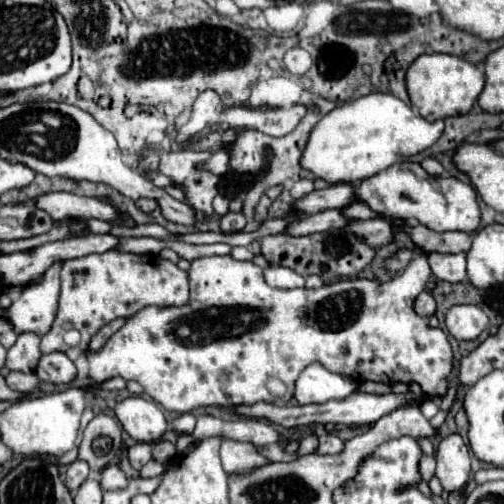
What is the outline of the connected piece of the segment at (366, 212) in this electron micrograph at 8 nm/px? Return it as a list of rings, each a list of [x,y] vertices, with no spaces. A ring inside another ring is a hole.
[[[351,202],[351,204],[347,204],[343,208],[343,214],[347,218],[351,218],[351,220],[355,220],[355,218],[367,220],[367,218],[377,218],[379,216],[377,212],[371,212],[371,208],[367,208],[367,204],[363,204],[363,202]]]

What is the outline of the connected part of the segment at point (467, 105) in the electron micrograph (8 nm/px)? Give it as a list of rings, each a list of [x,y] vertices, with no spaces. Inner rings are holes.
[[[423,54],[407,70],[407,92],[409,92],[411,104],[419,108],[419,114],[427,120],[467,114],[477,102],[477,96],[481,94],[483,86],[485,86],[485,74],[477,70],[475,64],[459,56]]]

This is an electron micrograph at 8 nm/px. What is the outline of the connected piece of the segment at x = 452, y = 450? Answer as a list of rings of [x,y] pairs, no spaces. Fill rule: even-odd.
[[[449,434],[435,448],[437,470],[435,476],[443,484],[445,492],[459,492],[465,488],[471,474],[469,448],[459,434]]]

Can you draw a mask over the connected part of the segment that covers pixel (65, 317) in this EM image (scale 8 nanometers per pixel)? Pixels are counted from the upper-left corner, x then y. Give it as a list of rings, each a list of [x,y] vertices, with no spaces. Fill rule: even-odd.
[[[103,252],[87,254],[83,258],[65,260],[61,272],[61,294],[57,316],[51,330],[41,338],[41,352],[61,350],[63,332],[71,326],[81,332],[79,348],[87,350],[91,336],[95,336],[105,324],[115,318],[127,318],[139,312],[143,306],[183,306],[189,300],[189,278],[171,260],[163,260],[157,254],[129,254],[129,252]]]

